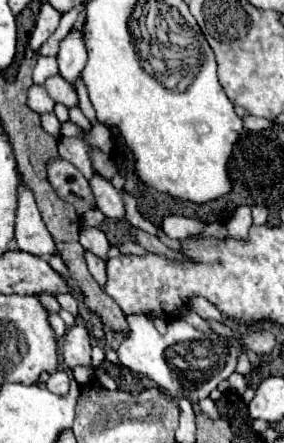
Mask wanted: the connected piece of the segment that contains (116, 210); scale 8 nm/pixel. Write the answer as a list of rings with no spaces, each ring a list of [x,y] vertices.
[[[94,175],[90,179],[90,187],[92,187],[92,193],[96,197],[98,203],[98,209],[110,217],[110,219],[124,219],[126,215],[126,209],[124,209],[124,201],[122,201],[122,193],[118,193],[110,181],[102,179],[100,175]]]

